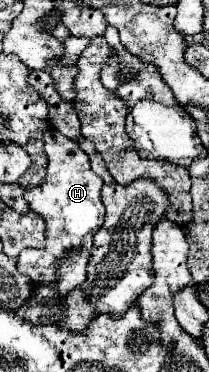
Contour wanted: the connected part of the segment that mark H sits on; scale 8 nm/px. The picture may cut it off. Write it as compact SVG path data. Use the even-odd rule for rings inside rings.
M48 128L44 132L44 150L48 156L46 180L24 194L30 208L46 218L46 244L40 250L26 248L18 256L18 270L36 286L50 286L60 296L86 282L86 266L92 252L94 230L102 226L104 204L100 202L102 178L90 168L88 154L84 154L78 142L68 140L58 130Z

